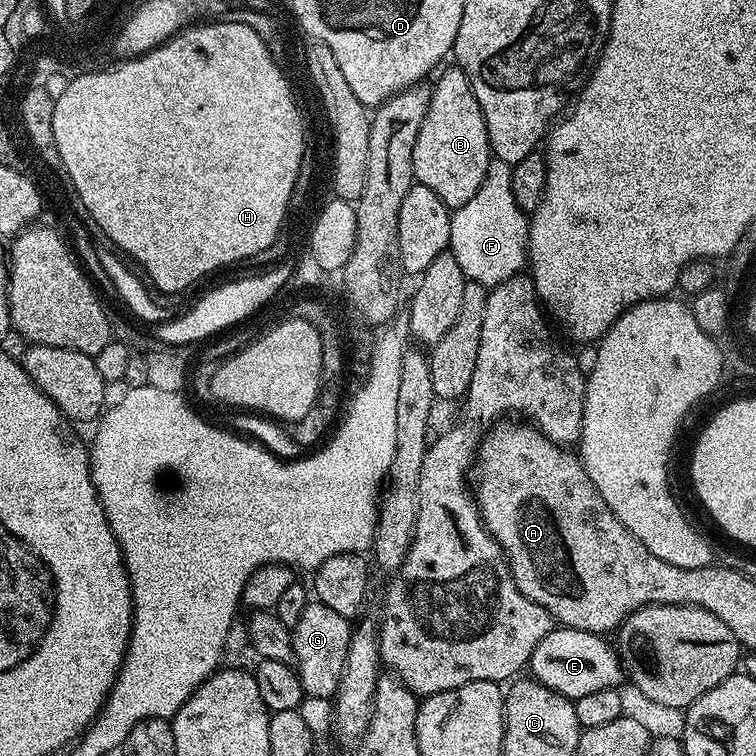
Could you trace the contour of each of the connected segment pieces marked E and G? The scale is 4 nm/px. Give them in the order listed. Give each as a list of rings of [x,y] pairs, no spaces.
[[[563,626],[553,628],[531,655],[528,667],[531,679],[573,702],[594,690],[620,688],[620,679],[623,681],[626,676],[624,665],[620,663],[617,649],[604,640],[607,639],[603,635],[594,632]]]
[[[310,602],[302,610],[302,616],[292,629],[292,649],[294,667],[302,682],[305,697],[329,699],[335,697],[342,670],[346,666],[346,654],[350,646],[353,625],[349,617],[330,610],[330,606],[319,602]]]

